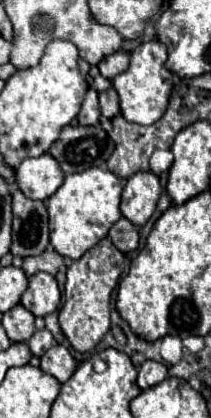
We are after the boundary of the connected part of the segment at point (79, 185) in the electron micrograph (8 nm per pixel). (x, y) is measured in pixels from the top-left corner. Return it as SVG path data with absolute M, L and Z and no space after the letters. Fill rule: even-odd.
M92 167L82 173L66 175L60 189L48 199L50 245L62 257L80 259L90 247L94 247L100 239L104 239L108 235L108 229L122 217L118 209L120 193L122 193L120 179L108 169Z

